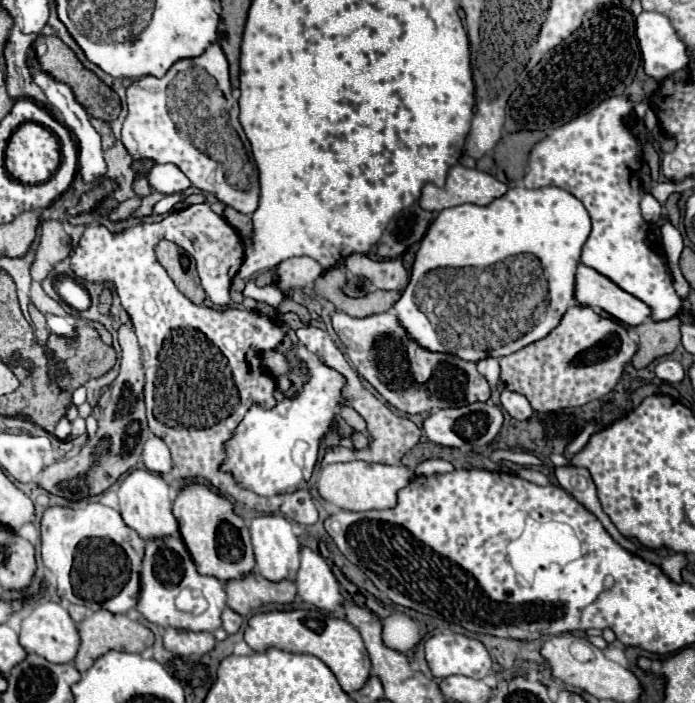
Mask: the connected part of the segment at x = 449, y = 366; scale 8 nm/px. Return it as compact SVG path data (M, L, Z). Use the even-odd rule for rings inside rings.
M394 310L366 318L334 312L332 326L346 346L348 358L358 374L362 374L390 406L404 414L422 414L434 408L458 408L472 402L486 402L490 398L488 380L476 370L474 362L418 348L398 324Z

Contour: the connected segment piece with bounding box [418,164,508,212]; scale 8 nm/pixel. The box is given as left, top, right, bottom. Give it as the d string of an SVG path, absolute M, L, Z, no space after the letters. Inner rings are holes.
M454 164L448 170L446 186L438 188L434 184L426 184L422 188L420 206L430 212L438 212L442 208L458 206L458 204L478 204L486 206L494 198L506 194L508 186L494 176L480 172L476 168L466 168L462 164Z

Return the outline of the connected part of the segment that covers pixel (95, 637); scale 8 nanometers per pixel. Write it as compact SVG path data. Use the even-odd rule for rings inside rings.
M98 610L98 612L90 614L88 618L84 618L78 624L78 632L80 632L82 644L80 644L78 656L74 660L76 662L74 666L80 672L86 672L94 664L94 660L98 660L100 656L104 656L108 650L120 650L120 652L136 652L136 654L140 654L142 650L146 650L148 646L154 644L154 634L144 624L134 622L134 620L130 620L124 614L112 614L108 610Z

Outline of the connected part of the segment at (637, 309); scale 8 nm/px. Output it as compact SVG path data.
M584 264L578 266L576 274L576 300L590 308L606 310L626 326L638 326L650 318L648 304Z

